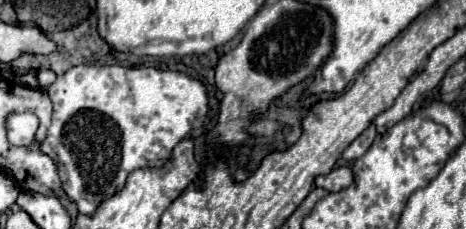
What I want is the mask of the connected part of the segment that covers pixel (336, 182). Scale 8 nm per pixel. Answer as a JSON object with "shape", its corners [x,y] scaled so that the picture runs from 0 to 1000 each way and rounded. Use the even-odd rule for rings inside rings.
{"shape":[[[747,725],[717,734],[708,760],[678,777],[678,812],[695,821],[704,838],[730,838],[730,830],[747,821],[755,795],[760,795],[760,760],[755,760],[755,742]]]}

